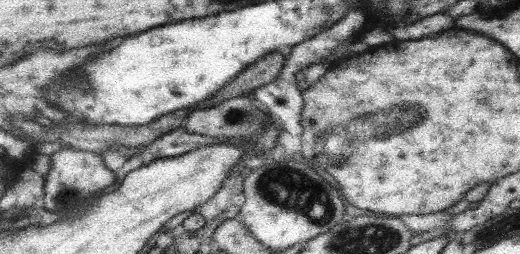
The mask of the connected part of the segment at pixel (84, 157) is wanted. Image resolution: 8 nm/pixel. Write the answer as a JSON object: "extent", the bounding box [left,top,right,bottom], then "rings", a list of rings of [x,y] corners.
{"extent":[43,146,115,218],"rings":[[[68,146],[49,155],[50,165],[43,178],[43,208],[50,212],[58,212],[63,218],[80,216],[80,212],[98,196],[100,190],[114,182],[115,173],[104,165],[100,152],[84,152]]]}

